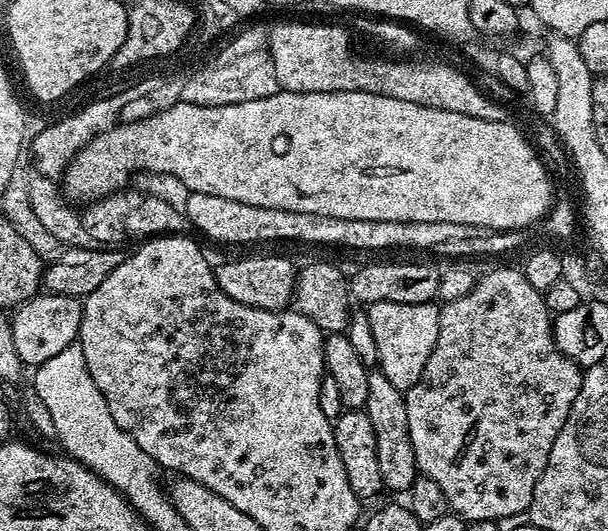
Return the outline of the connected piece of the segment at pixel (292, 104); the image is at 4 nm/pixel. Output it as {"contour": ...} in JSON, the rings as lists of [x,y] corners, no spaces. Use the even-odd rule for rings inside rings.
{"contour":[[[287,90],[264,96],[260,100],[248,100],[240,104],[223,106],[201,106],[191,102],[175,101],[163,111],[147,118],[135,117],[135,122],[123,121],[106,130],[95,133],[90,143],[79,145],[74,159],[66,165],[66,172],[60,182],[65,195],[79,198],[82,204],[97,202],[123,189],[143,171],[164,173],[167,179],[179,178],[189,193],[207,193],[208,196],[224,197],[244,205],[260,208],[284,209],[288,213],[308,213],[316,216],[339,218],[340,220],[402,221],[402,222],[443,222],[444,224],[472,224],[487,231],[517,232],[521,226],[530,226],[542,220],[550,208],[552,181],[547,174],[535,147],[513,126],[510,120],[493,122],[480,120],[476,116],[464,116],[460,112],[448,112],[440,108],[428,108],[424,104],[408,104],[408,100],[396,100],[392,96],[380,96],[372,92],[312,92],[297,94]]]}

